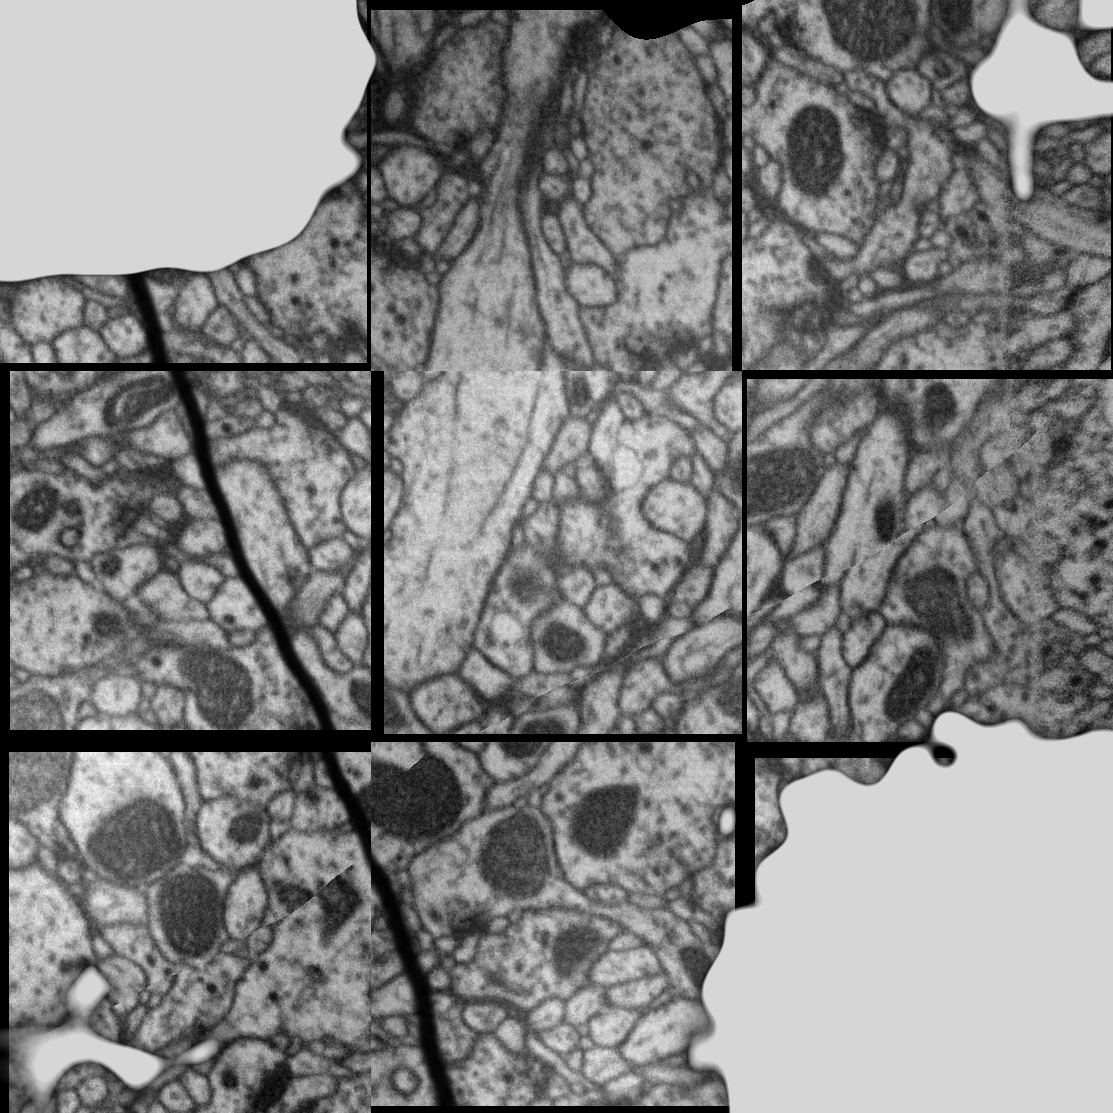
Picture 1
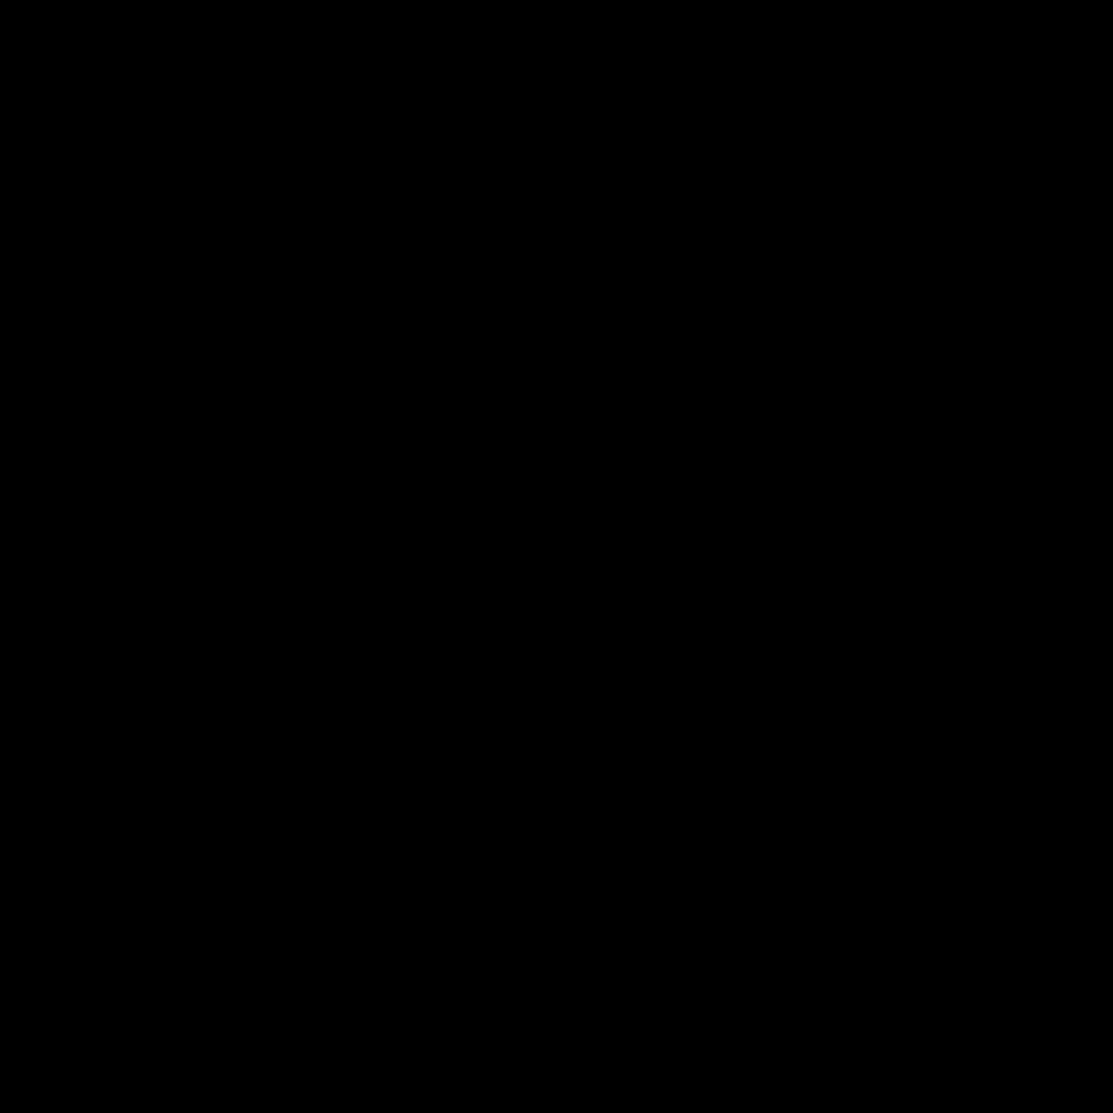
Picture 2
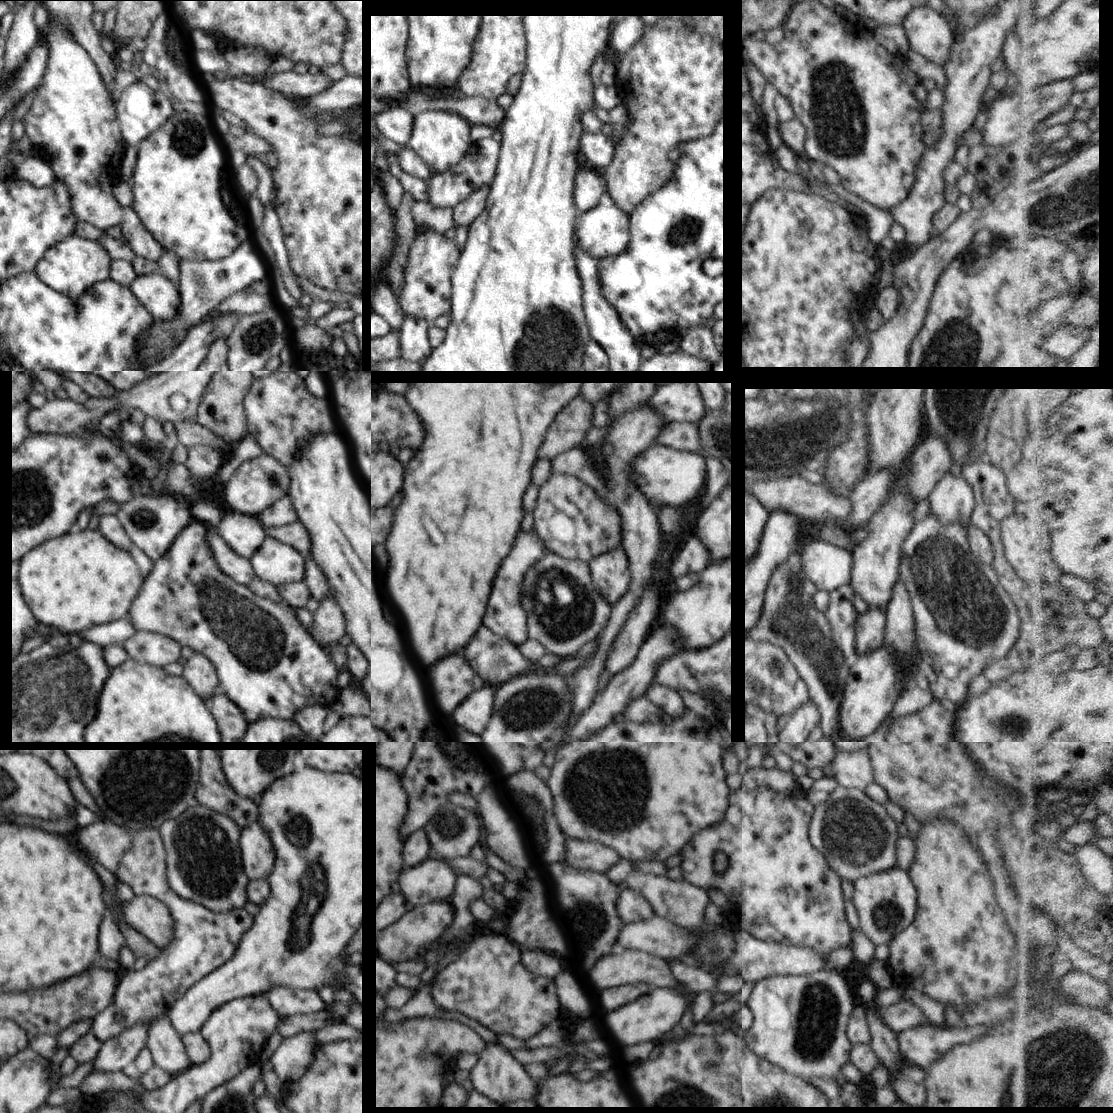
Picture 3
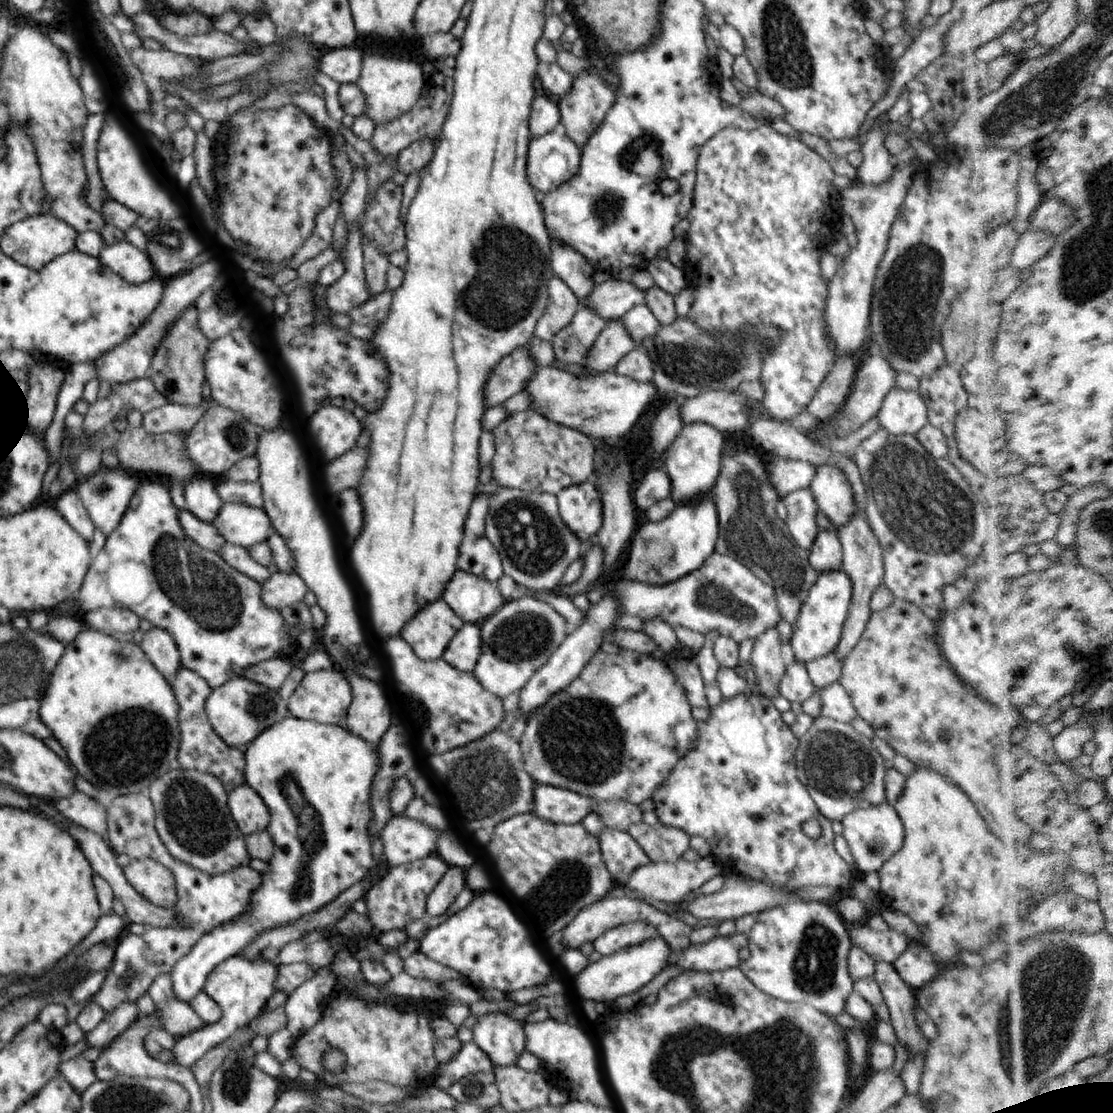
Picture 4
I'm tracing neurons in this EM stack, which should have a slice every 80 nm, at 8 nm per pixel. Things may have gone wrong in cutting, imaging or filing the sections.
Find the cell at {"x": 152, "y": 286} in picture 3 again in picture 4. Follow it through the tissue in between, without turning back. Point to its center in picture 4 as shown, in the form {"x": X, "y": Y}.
{"x": 135, "y": 265}

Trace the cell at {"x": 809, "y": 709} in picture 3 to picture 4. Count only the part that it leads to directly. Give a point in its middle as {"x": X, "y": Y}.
{"x": 767, "y": 663}

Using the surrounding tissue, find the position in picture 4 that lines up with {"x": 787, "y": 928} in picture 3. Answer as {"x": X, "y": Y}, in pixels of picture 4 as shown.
{"x": 775, "y": 862}

